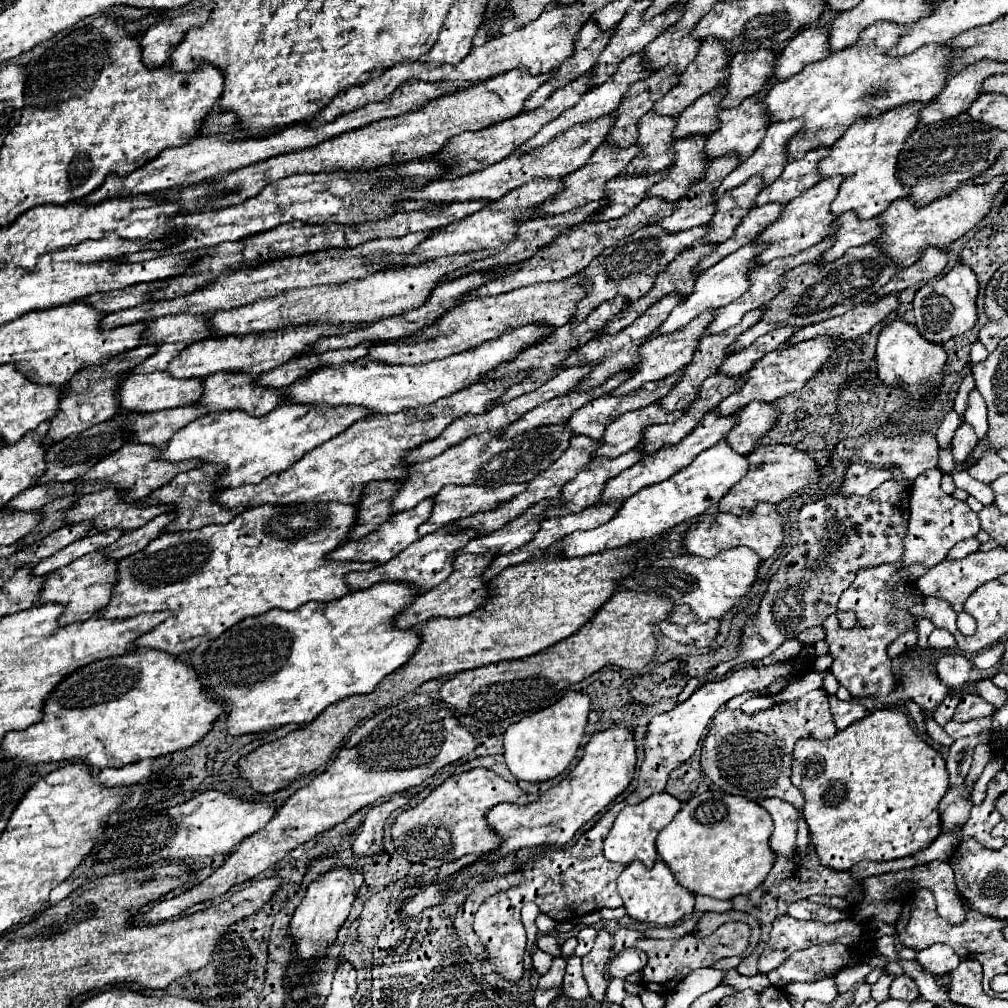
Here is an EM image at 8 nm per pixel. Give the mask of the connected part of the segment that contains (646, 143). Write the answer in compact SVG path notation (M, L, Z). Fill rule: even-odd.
M656 111L646 113L640 119L638 143L642 145L642 153L634 163L628 165L626 173L658 173L674 163L674 127L678 117L660 115Z

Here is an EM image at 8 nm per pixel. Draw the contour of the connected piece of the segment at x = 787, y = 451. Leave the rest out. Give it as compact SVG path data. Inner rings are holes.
M760 445L758 449L754 449L754 453L748 455L748 461L750 461L750 469L746 477L742 477L738 485L734 485L734 491L730 491L728 497L722 497L722 501L718 503L720 511L742 515L744 511L754 511L754 507L762 501L780 503L800 489L808 489L808 487L816 489L814 485L818 485L822 479L816 461L808 453L798 451L796 447L790 445Z

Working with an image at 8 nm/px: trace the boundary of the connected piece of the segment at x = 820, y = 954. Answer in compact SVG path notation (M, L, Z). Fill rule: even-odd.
M822 943L808 947L790 955L780 967L768 973L768 979L776 987L784 987L786 983L806 981L812 983L816 971L836 971L848 959L848 947L842 943Z

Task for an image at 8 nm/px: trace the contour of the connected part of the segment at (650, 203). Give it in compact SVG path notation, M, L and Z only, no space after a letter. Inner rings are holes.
M646 197L646 201L642 201L642 205L638 205L638 209L630 211L628 215L620 217L620 219L612 219L612 221L588 221L588 223L582 223L578 225L576 229L572 229L570 233L558 237L558 241L554 241L554 245L548 245L546 249L540 249L536 253L534 259L528 259L522 263L522 267L512 273L512 275L506 275L504 279L496 279L480 289L476 289L472 295L468 295L468 299L476 297L476 295L494 295L494 293L504 293L504 291L510 291L514 287L526 287L526 285L532 285L536 281L560 281L560 279L566 279L570 275L576 275L580 273L580 269L586 269L590 265L590 261L594 257L598 257L606 247L614 245L614 241L620 241L622 237L626 235L632 235L634 231L646 227L650 221L654 219L660 219L660 217L666 217L670 211L676 209L676 203L670 203L670 201L664 201L662 197Z

